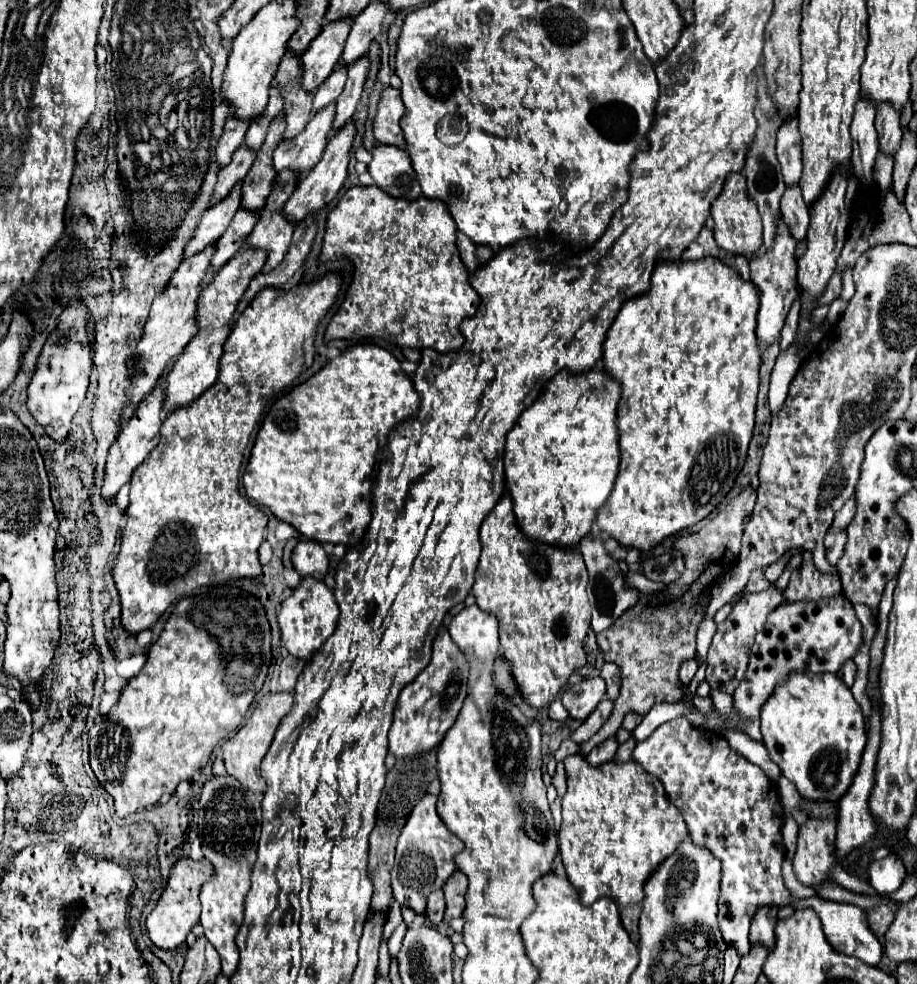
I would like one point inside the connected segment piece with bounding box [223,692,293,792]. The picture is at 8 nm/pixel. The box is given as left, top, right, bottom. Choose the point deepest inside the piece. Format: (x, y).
(242, 753)

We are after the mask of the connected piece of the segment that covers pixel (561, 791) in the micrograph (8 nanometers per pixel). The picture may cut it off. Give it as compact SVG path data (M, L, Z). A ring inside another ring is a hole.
M563 762L557 763L556 772L552 776L552 784L556 788L558 796L563 797L567 789L566 771Z

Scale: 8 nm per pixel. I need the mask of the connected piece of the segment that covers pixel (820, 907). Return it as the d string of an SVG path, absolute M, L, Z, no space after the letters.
M809 898L809 900L801 900L801 902L793 902L793 908L813 908L817 912L819 920L823 922L823 930L825 930L827 942L837 952L855 956L855 958L863 960L869 966L877 966L881 962L881 958L883 958L883 946L877 940L877 936L869 930L867 914L859 906L841 904L841 902L829 902L829 900L821 900L821 898Z

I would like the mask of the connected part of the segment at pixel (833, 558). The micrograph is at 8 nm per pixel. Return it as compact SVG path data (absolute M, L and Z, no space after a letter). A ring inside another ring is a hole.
M835 528L827 530L827 534L825 534L825 550L827 550L827 560L829 560L831 566L835 566L837 560L841 558L845 542L847 542L845 530L835 530Z

